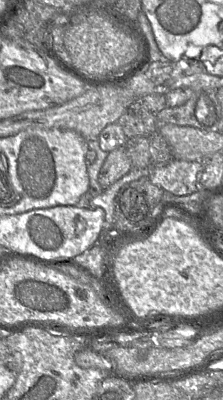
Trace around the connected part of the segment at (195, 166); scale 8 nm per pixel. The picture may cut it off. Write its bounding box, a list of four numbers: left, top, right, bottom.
[150,159,202,196]

